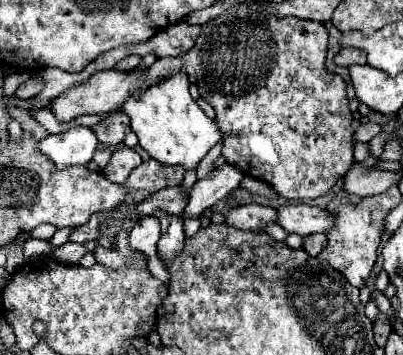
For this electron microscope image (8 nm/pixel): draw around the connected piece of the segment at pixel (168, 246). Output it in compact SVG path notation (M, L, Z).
M155 214L161 222L161 238L157 242L157 252L161 260L173 260L175 256L181 254L183 250L183 220L181 216L171 216L171 214Z

